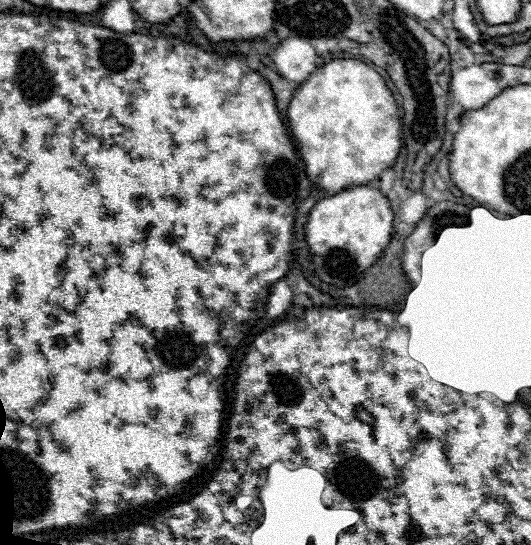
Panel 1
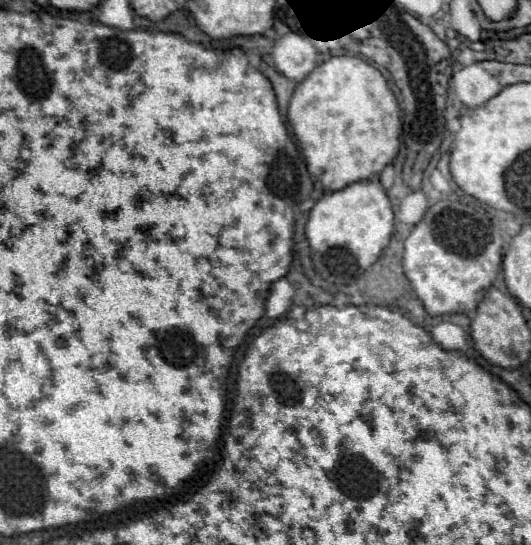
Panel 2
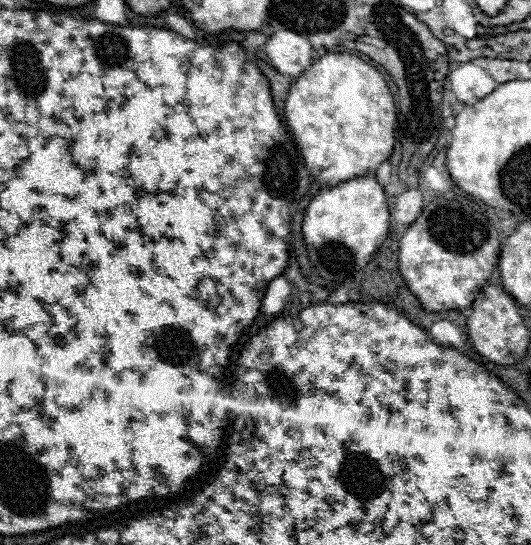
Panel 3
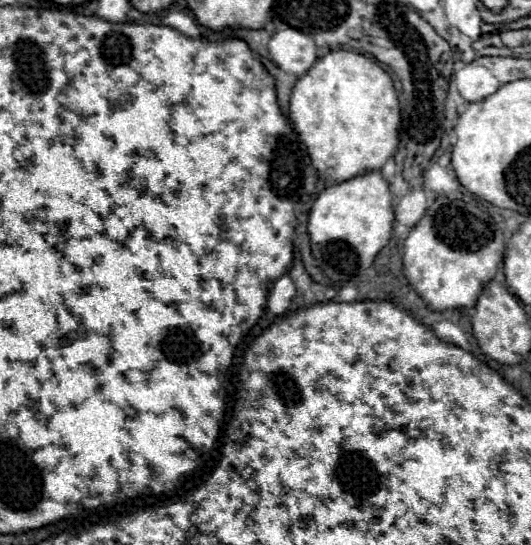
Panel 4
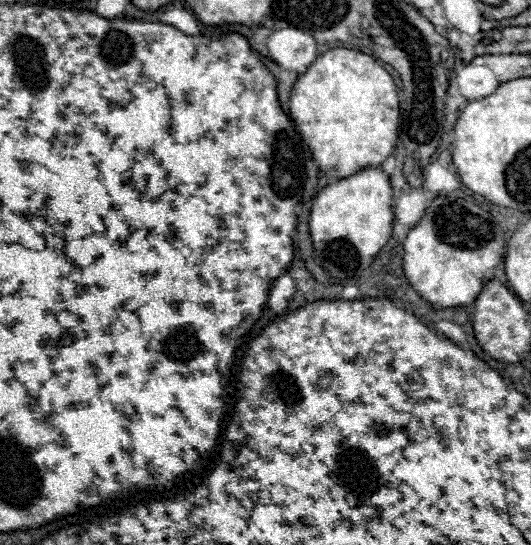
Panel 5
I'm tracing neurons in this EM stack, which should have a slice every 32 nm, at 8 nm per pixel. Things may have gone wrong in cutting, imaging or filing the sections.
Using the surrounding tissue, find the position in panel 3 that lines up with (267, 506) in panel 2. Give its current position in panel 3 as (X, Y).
(271, 507)

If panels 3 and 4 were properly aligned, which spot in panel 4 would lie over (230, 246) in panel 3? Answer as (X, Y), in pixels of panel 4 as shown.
(234, 247)

